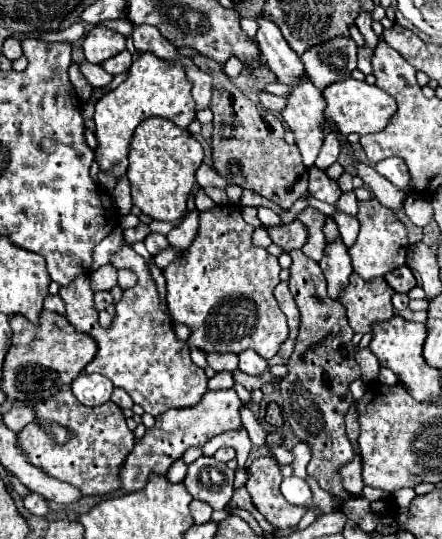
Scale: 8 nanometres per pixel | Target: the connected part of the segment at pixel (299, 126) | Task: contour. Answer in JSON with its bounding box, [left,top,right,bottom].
[281,77,323,167]

